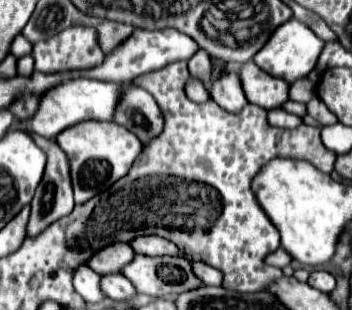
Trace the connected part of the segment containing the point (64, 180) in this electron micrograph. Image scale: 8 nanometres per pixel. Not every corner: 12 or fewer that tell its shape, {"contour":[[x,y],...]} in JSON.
{"contour":[[32,137],[46,171],[32,199],[28,237],[74,209],[70,165],[52,139]]}

